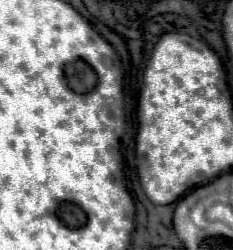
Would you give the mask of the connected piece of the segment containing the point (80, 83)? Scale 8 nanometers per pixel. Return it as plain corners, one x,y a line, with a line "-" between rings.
84,59
68,61
64,65
64,77
66,77
66,87
80,95
94,91
98,85
98,75
96,75
94,67
88,65

